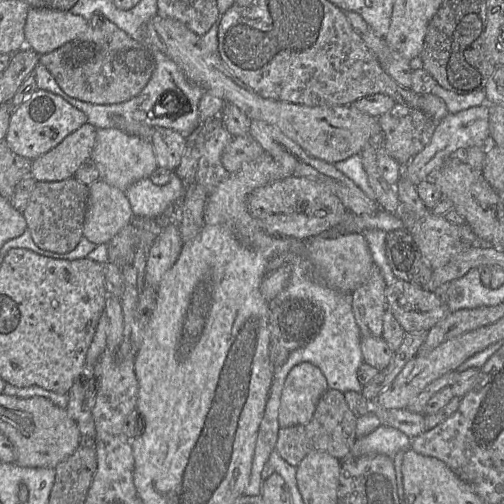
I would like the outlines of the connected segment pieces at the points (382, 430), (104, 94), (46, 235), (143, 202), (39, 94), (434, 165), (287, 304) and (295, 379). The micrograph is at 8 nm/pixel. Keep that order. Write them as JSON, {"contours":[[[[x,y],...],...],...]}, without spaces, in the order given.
{"contours":[[[[380,425],[370,434],[357,438],[348,457],[383,454],[393,458],[398,452],[410,448],[410,437],[402,431]]],[[[93,17],[84,34],[39,56],[60,88],[70,97],[92,104],[116,104],[137,96],[150,80],[156,64],[148,45],[131,38],[104,17]]],[[[74,177],[61,181],[37,181],[22,212],[35,244],[62,254],[74,250],[83,236],[88,198],[89,186]]],[[[174,173],[165,185],[156,185],[149,178],[143,178],[126,189],[126,195],[134,216],[159,217],[179,204],[184,195],[184,187]]],[[[37,89],[27,100],[14,108],[4,140],[14,153],[35,160],[87,122],[87,116],[61,96]]],[[[488,105],[471,107],[454,114],[448,113],[437,123],[428,145],[407,164],[401,165],[401,176],[407,178],[414,185],[425,180],[432,180],[432,173],[451,156],[460,155],[462,151],[473,146],[486,146],[490,144],[489,142]]],[[[275,297],[268,302],[268,306],[269,356],[276,370],[286,361],[291,352],[307,345],[314,339],[322,325],[322,314],[316,306],[302,298],[280,301]]],[[[310,362],[295,365],[285,379],[278,411],[281,428],[308,423],[321,396],[329,389],[322,371]]]]}

